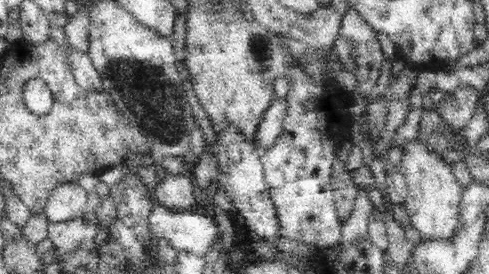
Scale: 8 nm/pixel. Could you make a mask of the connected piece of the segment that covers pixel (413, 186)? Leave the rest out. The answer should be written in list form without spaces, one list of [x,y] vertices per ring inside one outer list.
[[[426,140],[407,141],[401,147],[404,153],[400,169],[408,188],[404,205],[411,216],[413,227],[419,231],[423,241],[450,242],[459,228],[459,214],[462,211],[460,204],[464,189],[442,156],[428,149]]]

